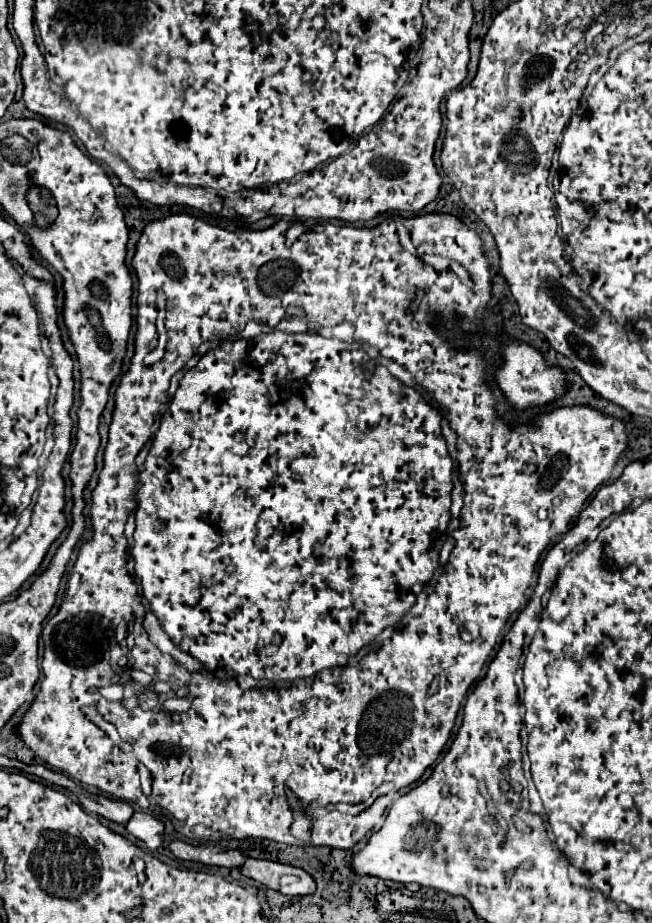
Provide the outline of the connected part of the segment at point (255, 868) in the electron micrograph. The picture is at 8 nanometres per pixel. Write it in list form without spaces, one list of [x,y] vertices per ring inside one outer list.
[[[246,859],[240,873],[268,889],[280,891],[282,895],[310,895],[316,887],[314,879],[306,871],[266,859]]]

